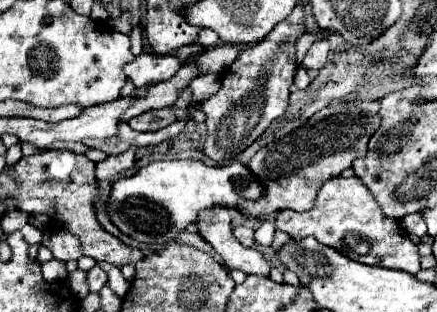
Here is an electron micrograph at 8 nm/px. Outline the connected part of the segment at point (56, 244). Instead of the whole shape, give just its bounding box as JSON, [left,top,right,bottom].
[43,231,83,261]

